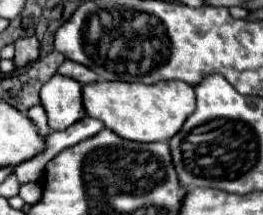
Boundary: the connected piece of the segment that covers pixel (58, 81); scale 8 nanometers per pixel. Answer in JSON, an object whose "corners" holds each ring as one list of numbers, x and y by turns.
{"corners":[[55,74,43,84,41,104,47,112,51,130,65,130,85,116,81,104,81,84,61,74]]}

